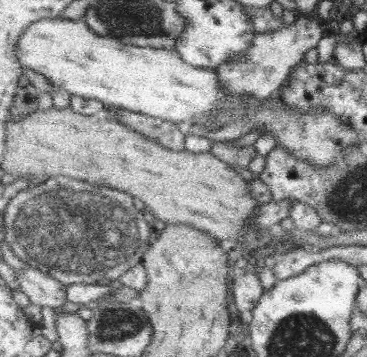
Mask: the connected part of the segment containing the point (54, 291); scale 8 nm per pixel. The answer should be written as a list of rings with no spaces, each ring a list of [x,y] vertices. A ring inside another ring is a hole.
[[[25,265],[16,274],[20,290],[29,298],[32,304],[49,306],[53,310],[60,310],[67,304],[67,285],[56,278],[41,272],[34,266]]]

